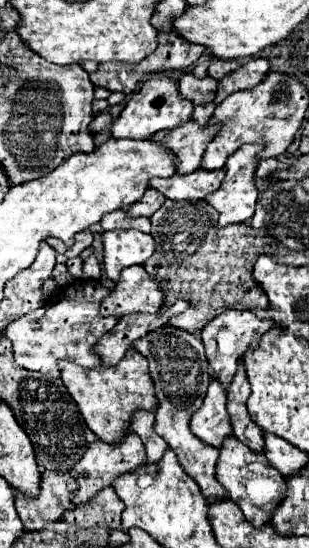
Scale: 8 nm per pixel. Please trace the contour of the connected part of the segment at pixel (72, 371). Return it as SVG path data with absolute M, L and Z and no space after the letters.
M130 348L124 354L124 358L110 368L108 366L82 368L72 360L60 360L58 366L62 372L62 382L70 392L70 396L74 398L74 402L78 404L78 410L86 420L88 428L108 444L122 440L122 436L128 432L134 410L156 408L156 396L154 396L154 384L150 380L148 360L134 348Z

